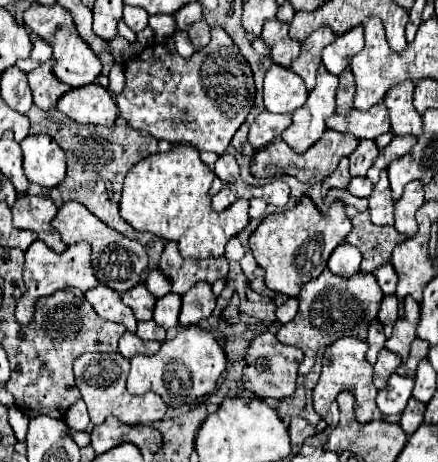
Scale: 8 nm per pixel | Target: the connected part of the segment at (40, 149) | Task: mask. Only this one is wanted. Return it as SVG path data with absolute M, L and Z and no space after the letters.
M27 135L25 141L21 141L23 149L23 169L29 181L43 185L43 187L55 187L65 179L65 153L49 135Z

